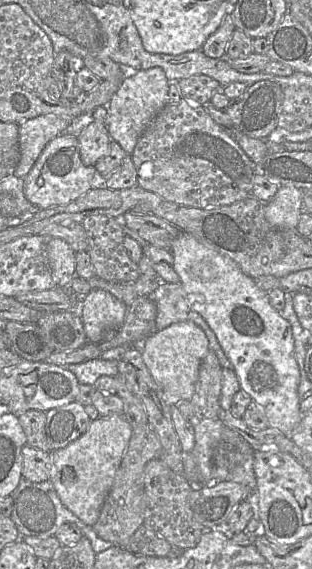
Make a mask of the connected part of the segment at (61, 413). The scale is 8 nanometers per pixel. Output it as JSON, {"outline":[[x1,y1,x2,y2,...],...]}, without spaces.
{"outline":[[74,401,46,412,45,432,50,452,65,448,87,431,92,420,84,408]]}

